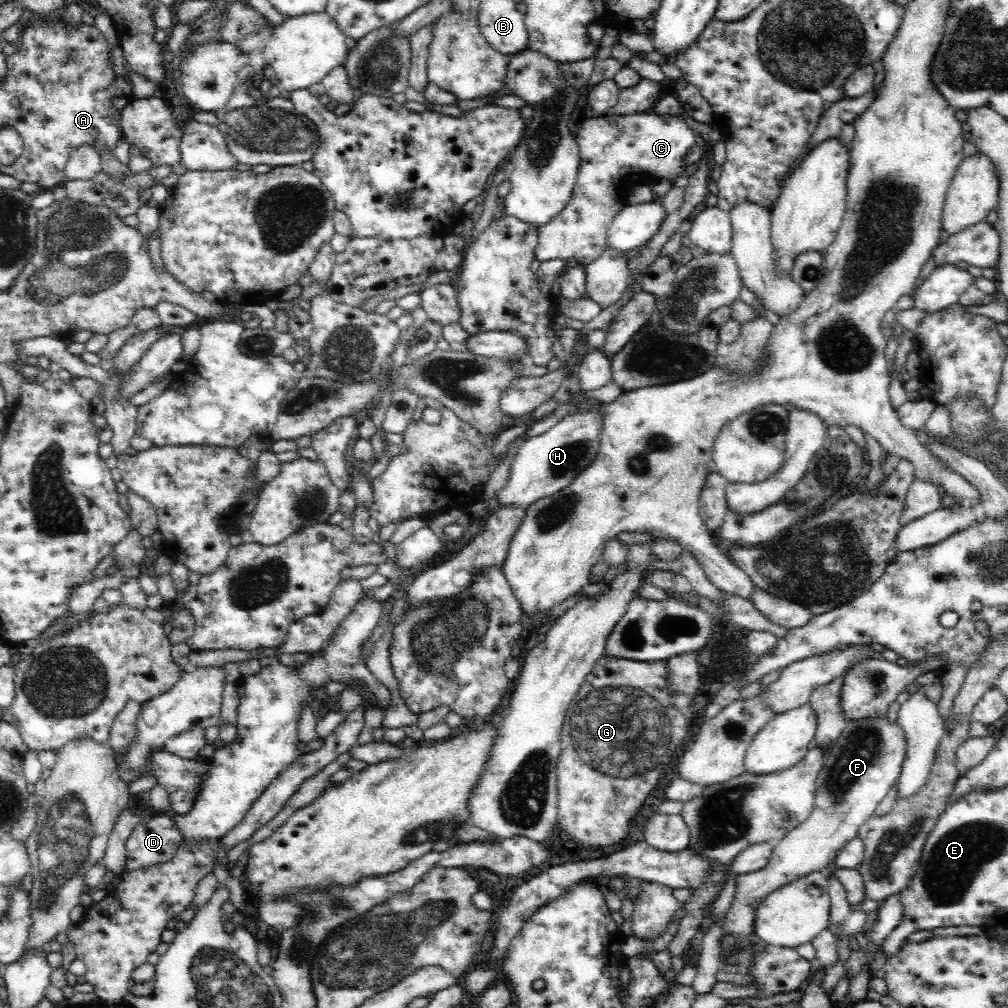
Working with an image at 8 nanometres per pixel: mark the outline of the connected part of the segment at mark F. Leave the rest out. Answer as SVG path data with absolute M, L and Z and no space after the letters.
M887 714L882 716L864 716L847 722L842 734L829 746L824 766L817 776L814 810L802 826L790 830L782 841L774 844L775 848L767 866L761 870L744 875L738 875L738 890L735 900L723 918L722 937L732 937L740 943L752 943L754 935L754 913L752 904L760 902L766 894L777 890L780 886L794 882L798 878L814 872L828 872L840 849L850 840L858 837L860 828L875 814L877 806L886 798L888 791L897 783L901 773L901 766L906 756L907 738L905 730L896 722L891 722Z

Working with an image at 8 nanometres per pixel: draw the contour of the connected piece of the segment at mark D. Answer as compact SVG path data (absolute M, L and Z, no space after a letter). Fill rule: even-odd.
M161 813L138 824L127 839L124 874L170 862L183 840L173 821Z

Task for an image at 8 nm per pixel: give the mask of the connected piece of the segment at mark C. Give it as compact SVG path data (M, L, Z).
M652 110L649 112L643 111L642 113L634 112L634 114L606 114L602 117L596 117L590 115L582 121L578 132L575 135L577 143L580 149L580 162L578 168L578 174L576 174L576 180L574 186L572 186L572 194L570 194L570 200L562 207L562 210L558 210L558 214L554 214L544 226L539 227L539 239L536 245L535 256L540 262L546 262L546 260L554 260L554 258L560 258L565 263L570 259L576 260L580 265L590 264L598 255L607 247L606 236L610 222L618 214L619 210L622 210L624 206L628 204L626 195L628 191L639 184L643 184L649 181L660 180L662 178L669 178L674 174L684 174L684 168L687 166L684 162L684 154L688 152L689 148L692 148L696 144L696 133L690 129L690 126L686 124L682 115L670 115L670 114L656 114Z

